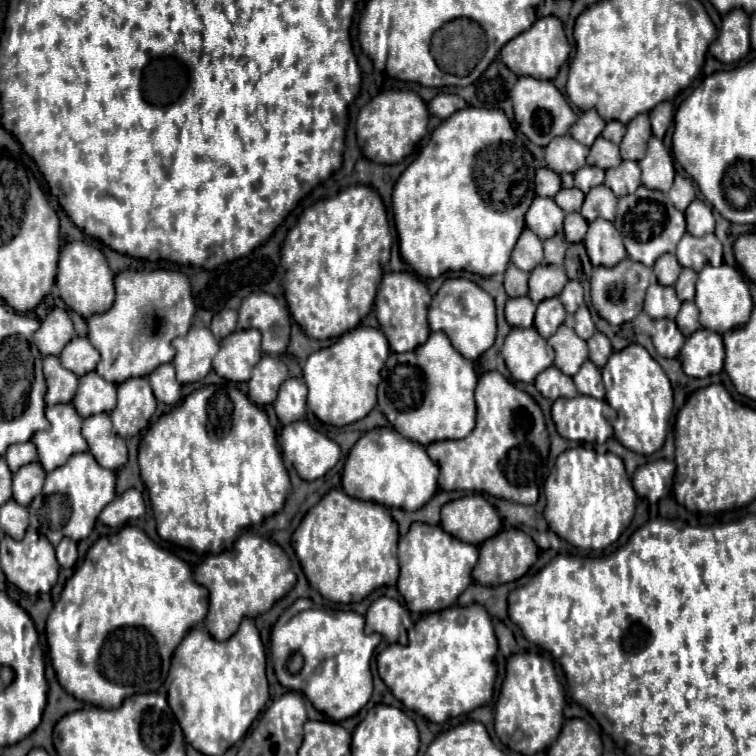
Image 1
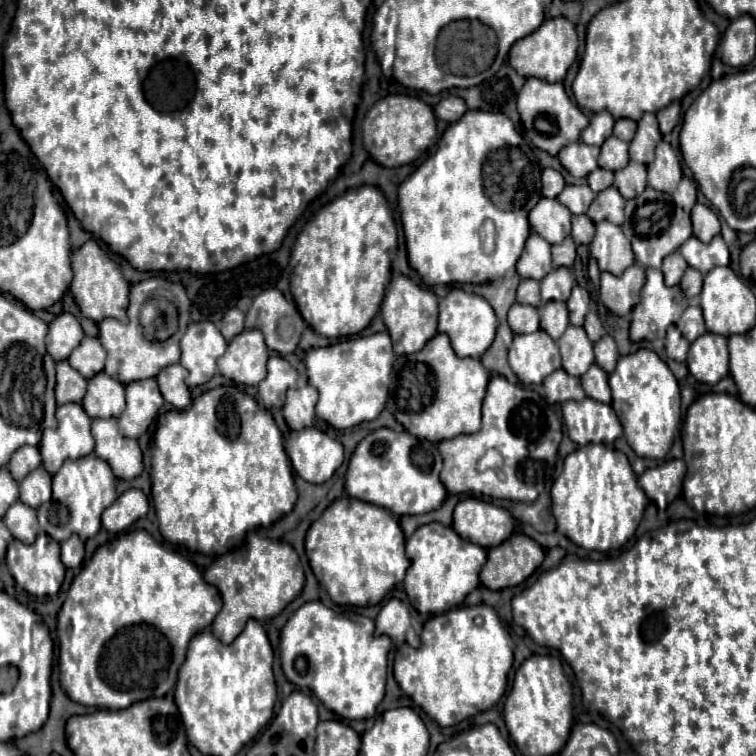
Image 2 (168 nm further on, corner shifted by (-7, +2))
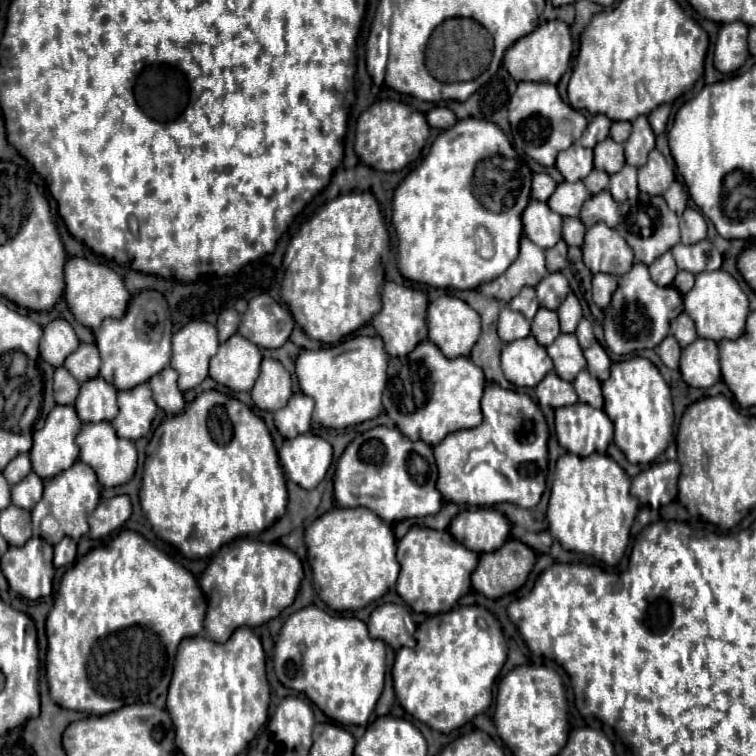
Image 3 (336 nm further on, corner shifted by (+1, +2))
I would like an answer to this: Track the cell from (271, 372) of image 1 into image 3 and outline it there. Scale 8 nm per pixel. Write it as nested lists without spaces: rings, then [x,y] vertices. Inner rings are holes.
[[[265,358],[261,362],[261,374],[251,390],[251,398],[261,410],[279,410],[291,396],[291,376],[279,360]]]

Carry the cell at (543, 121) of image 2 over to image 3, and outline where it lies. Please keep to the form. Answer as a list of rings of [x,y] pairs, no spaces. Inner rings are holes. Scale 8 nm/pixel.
[[[519,82],[509,102],[509,122],[515,146],[543,166],[553,166],[557,154],[567,150],[587,126],[587,118],[565,104],[553,84],[543,82]]]

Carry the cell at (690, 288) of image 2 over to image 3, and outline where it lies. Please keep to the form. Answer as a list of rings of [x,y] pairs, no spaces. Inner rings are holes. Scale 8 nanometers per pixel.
[[[681,270],[681,272],[675,276],[675,280],[673,280],[673,286],[675,286],[681,294],[687,294],[693,284],[695,284],[695,276],[693,276],[691,272],[683,272],[683,270]]]

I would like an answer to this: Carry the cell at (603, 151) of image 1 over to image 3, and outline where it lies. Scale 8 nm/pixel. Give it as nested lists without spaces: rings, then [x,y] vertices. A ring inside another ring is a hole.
[[[605,138],[595,146],[595,168],[603,170],[607,174],[615,174],[623,168],[625,156],[623,156],[623,144],[613,142],[611,138]]]

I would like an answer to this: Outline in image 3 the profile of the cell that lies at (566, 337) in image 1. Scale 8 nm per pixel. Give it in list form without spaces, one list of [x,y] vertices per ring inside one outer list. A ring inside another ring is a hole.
[[[559,334],[559,338],[551,346],[547,346],[547,354],[551,354],[551,360],[555,364],[555,372],[559,374],[559,378],[567,382],[573,382],[573,378],[587,364],[575,334]]]

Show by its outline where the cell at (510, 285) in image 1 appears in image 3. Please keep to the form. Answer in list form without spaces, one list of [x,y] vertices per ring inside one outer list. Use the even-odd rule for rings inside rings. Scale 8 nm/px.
[[[531,286],[521,288],[521,292],[509,302],[509,308],[521,312],[527,320],[533,320],[535,312],[539,310],[539,302],[535,298],[535,288],[531,288]]]

